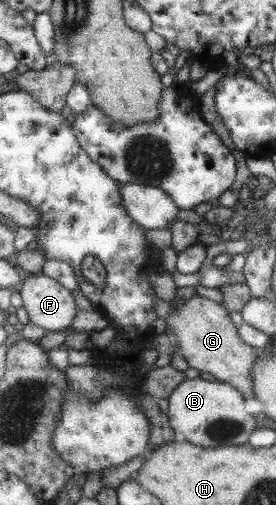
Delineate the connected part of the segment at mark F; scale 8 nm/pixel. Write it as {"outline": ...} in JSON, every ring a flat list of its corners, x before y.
{"outline":[[44,274,31,275,24,280,20,290,23,298,23,308,28,312,29,322,45,328,47,331,59,331,68,328,76,318,78,304,74,302,72,291,64,288,60,282]]}

